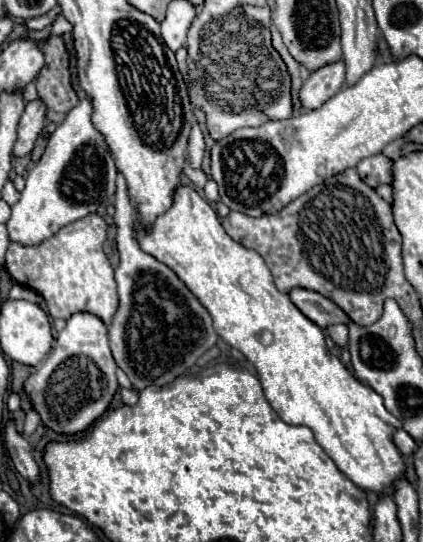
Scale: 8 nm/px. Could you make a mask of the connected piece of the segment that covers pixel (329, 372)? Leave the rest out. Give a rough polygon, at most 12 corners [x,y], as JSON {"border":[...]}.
{"border":[[195,189],[141,249],[357,487],[405,477],[401,421]]}

